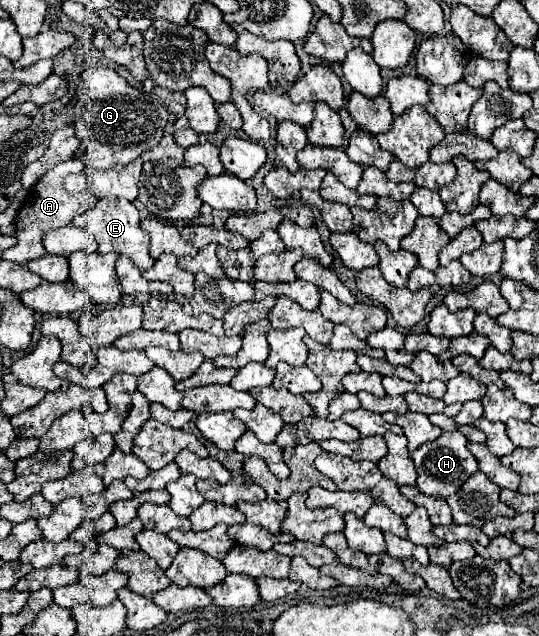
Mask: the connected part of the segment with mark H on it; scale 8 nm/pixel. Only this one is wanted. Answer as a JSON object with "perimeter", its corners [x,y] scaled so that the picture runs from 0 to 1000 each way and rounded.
{"perimeter":[[[822,679],[811,692],[777,701],[763,714],[763,723],[766,723],[770,739],[777,745],[774,767],[785,777],[796,777],[807,783],[829,783],[829,780],[844,777],[859,764],[859,758],[889,739],[885,723],[866,708],[866,689],[855,679]]]}

